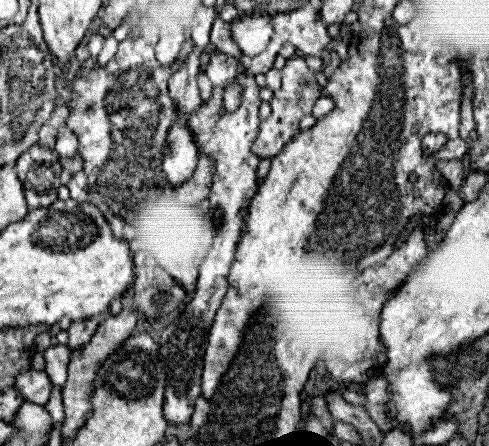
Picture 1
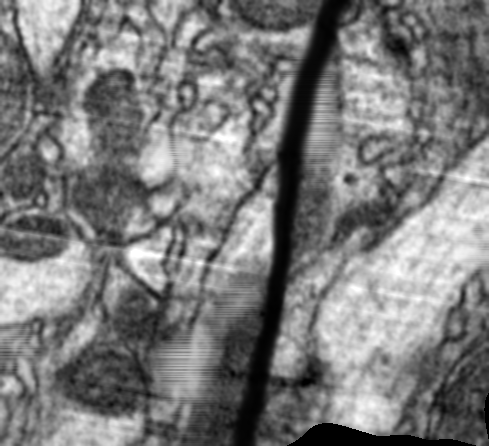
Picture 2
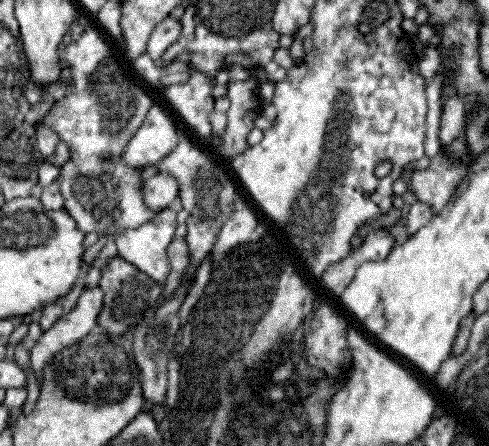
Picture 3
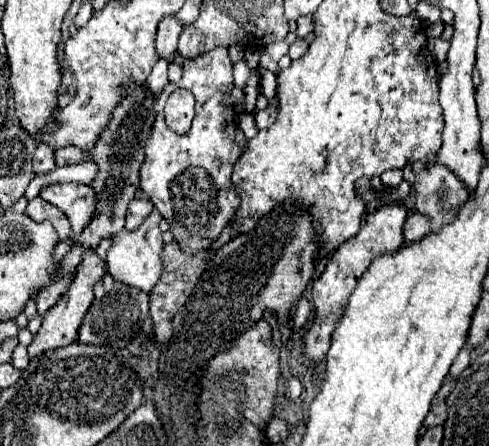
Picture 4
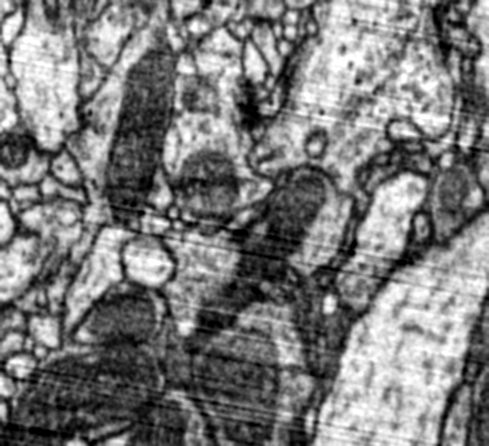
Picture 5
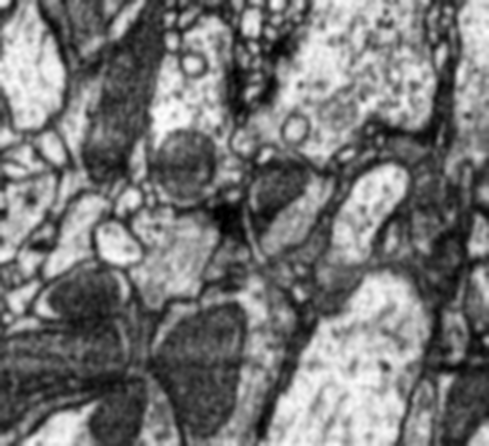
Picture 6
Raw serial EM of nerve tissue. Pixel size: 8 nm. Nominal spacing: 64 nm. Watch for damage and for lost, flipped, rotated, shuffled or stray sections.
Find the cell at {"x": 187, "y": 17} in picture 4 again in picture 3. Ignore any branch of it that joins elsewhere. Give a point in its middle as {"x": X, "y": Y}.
{"x": 167, "y": 33}

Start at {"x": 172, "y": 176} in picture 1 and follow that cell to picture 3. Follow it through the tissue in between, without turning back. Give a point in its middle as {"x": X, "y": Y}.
{"x": 156, "y": 139}

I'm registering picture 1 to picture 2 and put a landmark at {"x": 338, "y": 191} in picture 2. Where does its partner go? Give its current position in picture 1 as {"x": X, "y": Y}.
{"x": 401, "y": 189}

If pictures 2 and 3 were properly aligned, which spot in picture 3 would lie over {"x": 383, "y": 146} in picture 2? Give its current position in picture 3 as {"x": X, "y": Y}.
{"x": 394, "y": 161}

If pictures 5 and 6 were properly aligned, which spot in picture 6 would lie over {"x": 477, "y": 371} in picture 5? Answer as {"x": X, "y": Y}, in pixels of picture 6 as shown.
{"x": 440, "y": 373}

